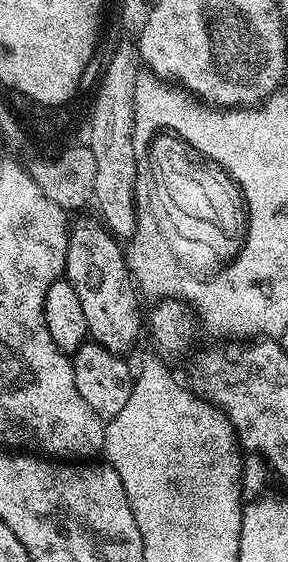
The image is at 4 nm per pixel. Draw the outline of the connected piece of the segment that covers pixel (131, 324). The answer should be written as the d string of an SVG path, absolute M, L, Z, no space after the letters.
M103 225L73 226L68 236L64 275L70 285L74 285L82 301L91 342L110 349L110 353L115 355L127 356L128 351L135 349L136 342L140 339L140 331L142 335L142 315L140 319L141 296L132 272L128 270L125 248Z

